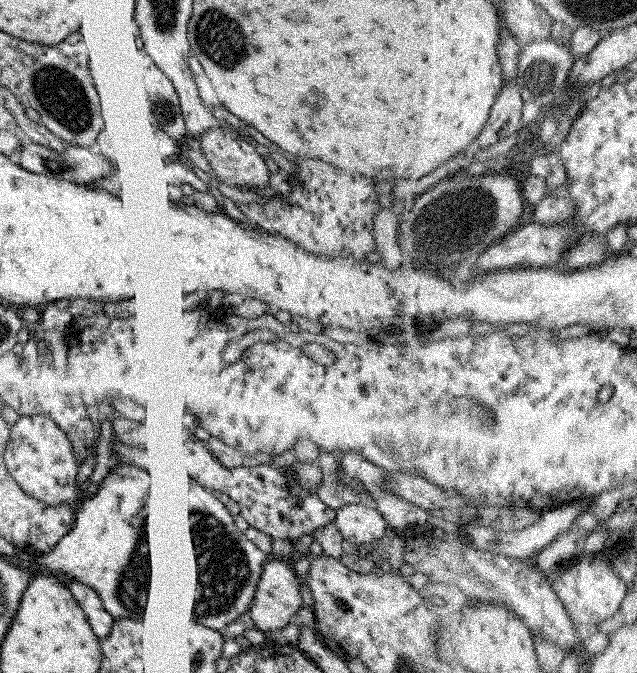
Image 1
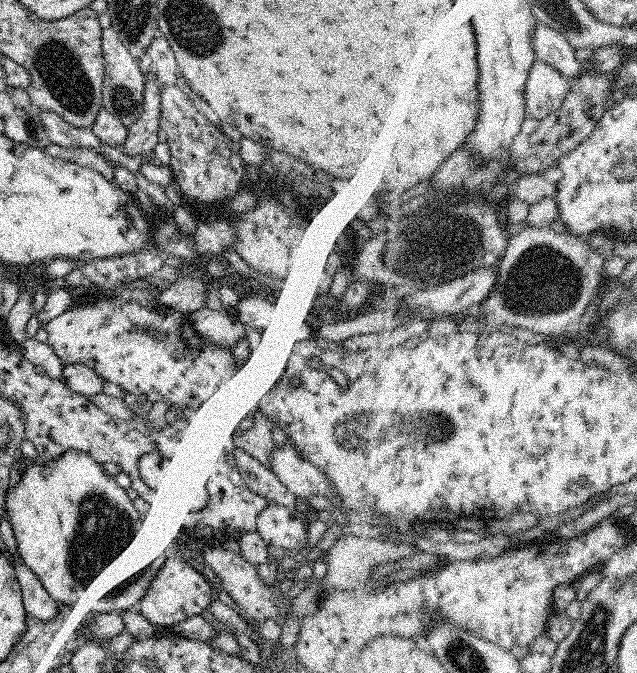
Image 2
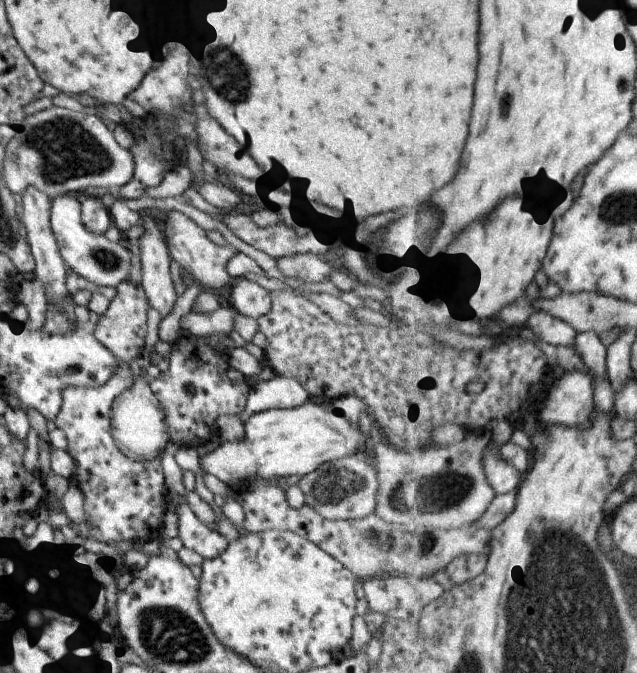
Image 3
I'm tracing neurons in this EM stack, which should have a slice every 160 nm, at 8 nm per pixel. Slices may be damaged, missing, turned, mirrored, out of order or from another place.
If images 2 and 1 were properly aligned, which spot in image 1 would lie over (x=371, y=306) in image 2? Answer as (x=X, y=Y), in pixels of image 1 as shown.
(x=390, y=300)

